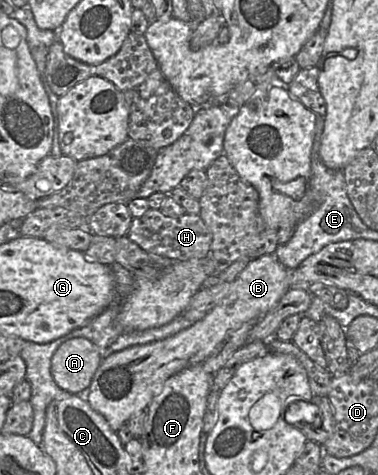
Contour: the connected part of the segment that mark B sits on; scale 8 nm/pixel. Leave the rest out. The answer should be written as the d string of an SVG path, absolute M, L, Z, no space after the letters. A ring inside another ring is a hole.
M265 254L251 260L231 283L232 286L228 295L217 306L207 312L202 319L196 321L190 327L165 339L134 345L114 352L101 360L87 389L86 401L93 410L106 419L113 431L117 432L132 416L141 410L145 410L153 397L161 392L162 386L168 378L185 368L202 364L230 331L238 329L247 321L260 320L291 288L289 270L272 254Z

